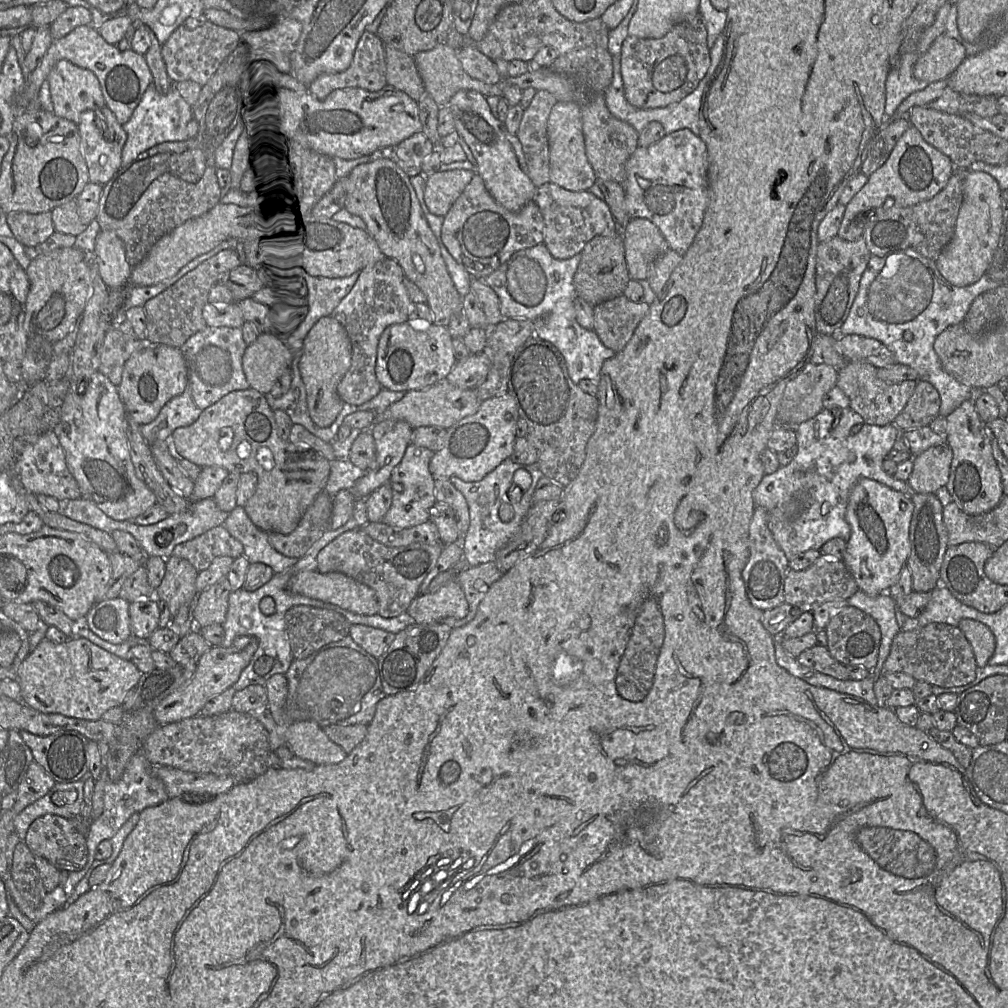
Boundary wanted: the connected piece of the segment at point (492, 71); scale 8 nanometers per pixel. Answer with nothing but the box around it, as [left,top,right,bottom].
[457,45,502,84]

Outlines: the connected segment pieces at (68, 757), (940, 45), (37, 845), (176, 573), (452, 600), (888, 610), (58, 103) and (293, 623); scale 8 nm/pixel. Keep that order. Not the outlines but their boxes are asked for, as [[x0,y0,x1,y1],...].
[[19,730,90,783],[913,36,967,83],[24,814,87,871],[154,555,198,617],[407,578,468,624],[847,590,901,676],[46,59,106,125],[285,605,351,659]]

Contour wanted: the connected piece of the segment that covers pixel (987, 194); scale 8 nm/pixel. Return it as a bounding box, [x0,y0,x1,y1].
[935,169,1003,287]

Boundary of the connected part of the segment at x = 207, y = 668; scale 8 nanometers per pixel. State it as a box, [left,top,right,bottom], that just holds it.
[154,636,258,725]

